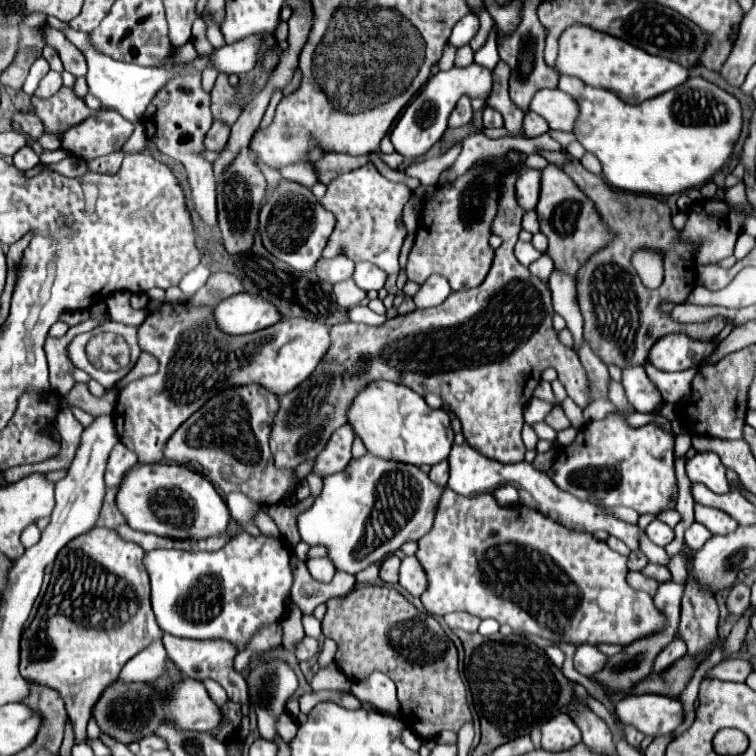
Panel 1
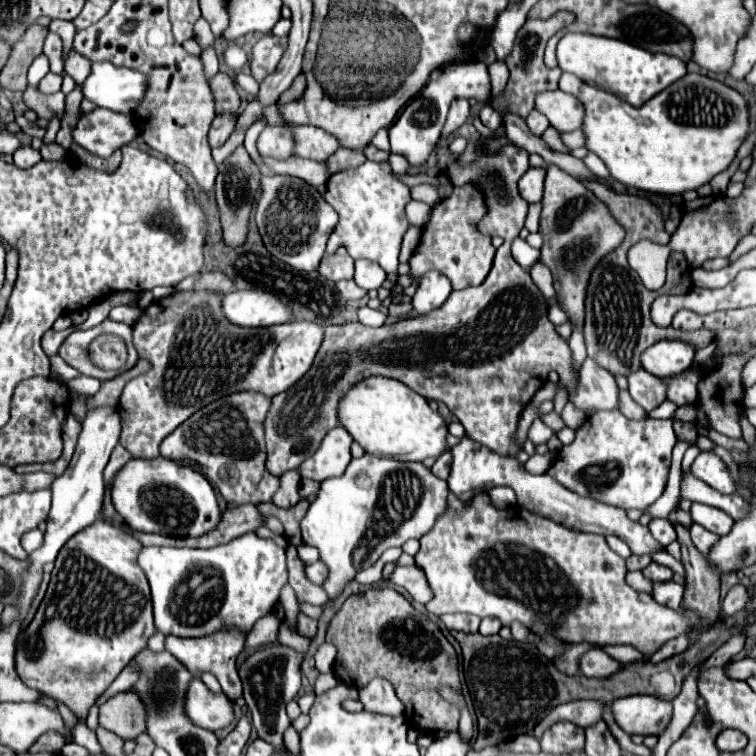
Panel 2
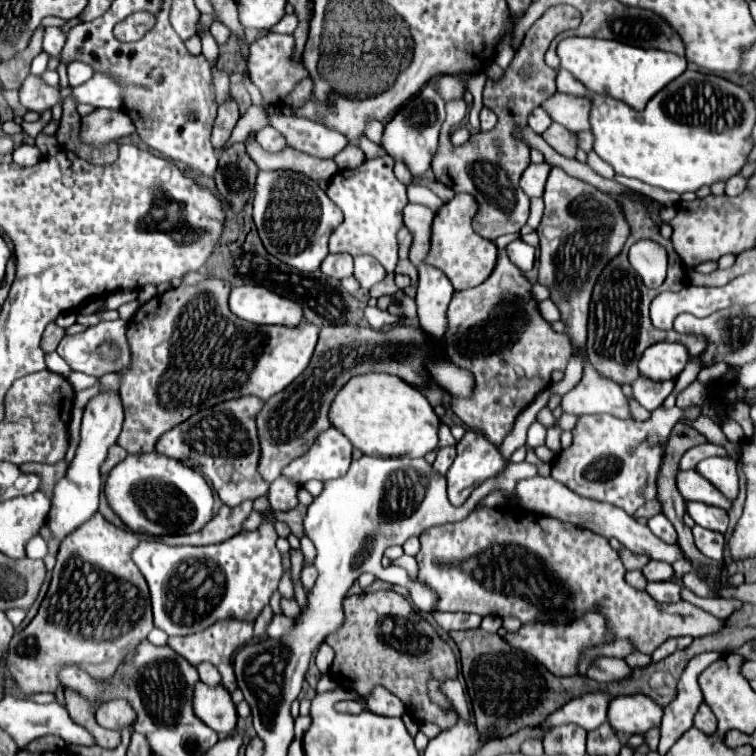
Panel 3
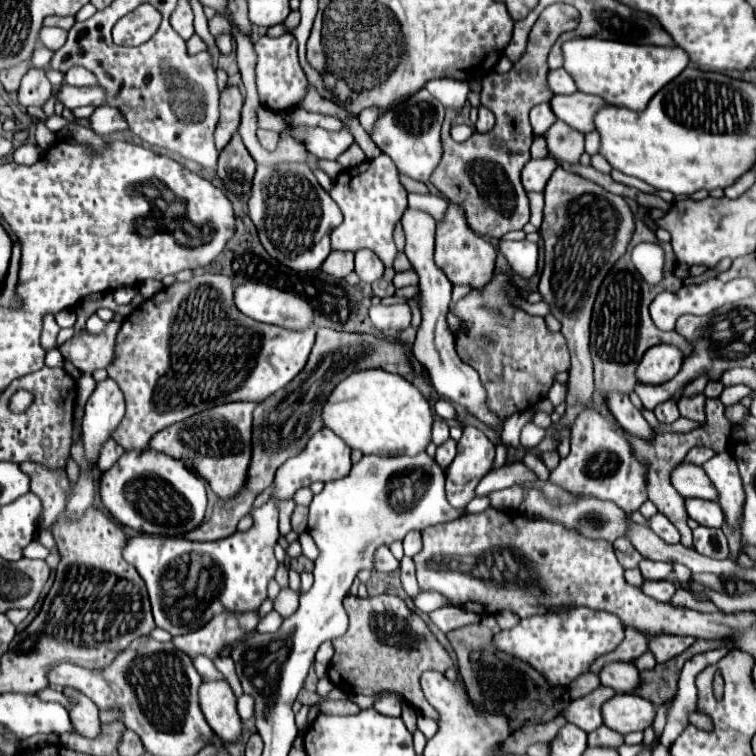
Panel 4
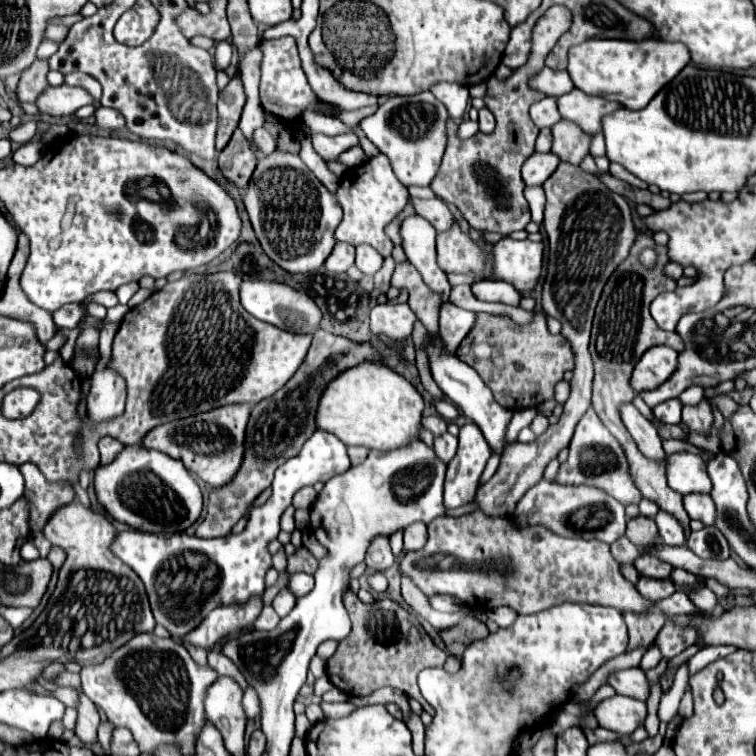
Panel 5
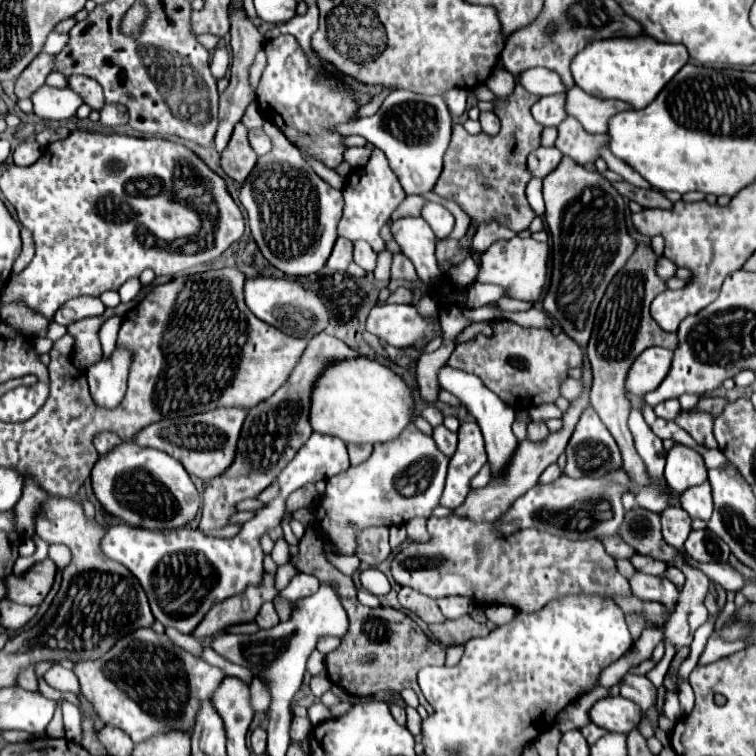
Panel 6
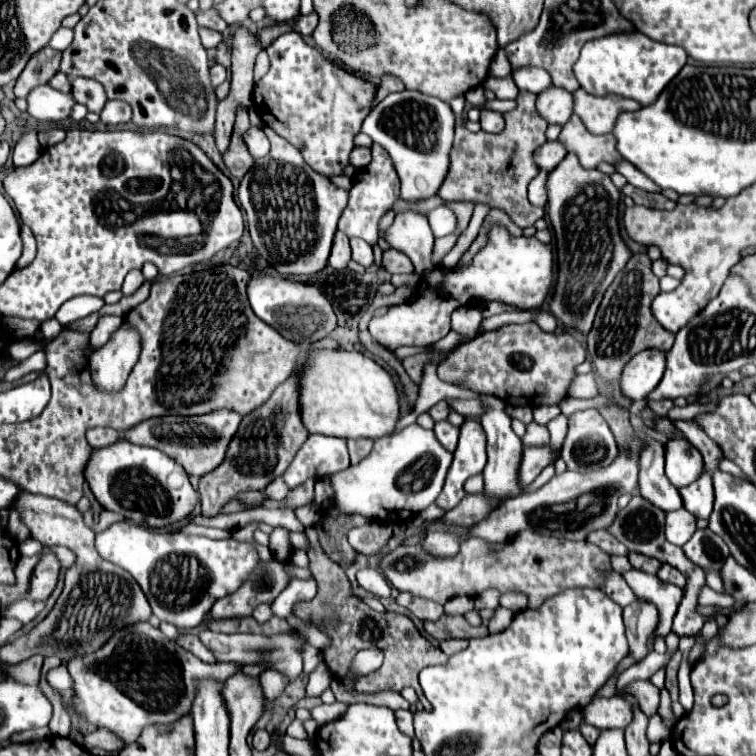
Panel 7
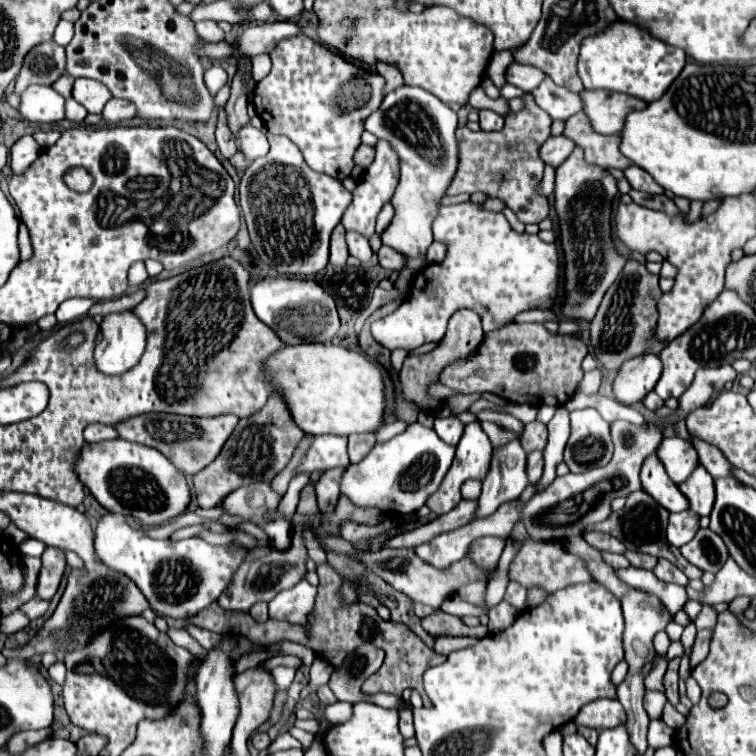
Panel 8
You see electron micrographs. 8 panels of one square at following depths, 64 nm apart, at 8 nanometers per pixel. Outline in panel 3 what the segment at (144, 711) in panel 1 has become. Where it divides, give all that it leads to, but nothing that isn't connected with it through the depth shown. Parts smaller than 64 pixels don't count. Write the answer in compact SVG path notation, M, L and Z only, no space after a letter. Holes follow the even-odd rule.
M198 682L194 686L194 714L206 722L214 732L222 732L222 734L230 734L236 728L236 706L228 694L228 690L224 690L224 686L216 686L210 688L204 682ZM108 700L104 702L98 712L96 712L96 722L104 728L110 728L110 730L124 730L128 728L132 732L132 726L134 726L134 708L130 708L130 702L128 700Z

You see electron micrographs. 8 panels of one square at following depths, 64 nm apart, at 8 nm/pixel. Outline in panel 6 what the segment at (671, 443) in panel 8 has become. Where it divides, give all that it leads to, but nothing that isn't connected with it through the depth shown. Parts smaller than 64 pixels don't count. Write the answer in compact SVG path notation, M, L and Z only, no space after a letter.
M676 444L672 450L668 450L664 478L674 492L682 494L686 488L704 484L708 474L702 456L696 450Z

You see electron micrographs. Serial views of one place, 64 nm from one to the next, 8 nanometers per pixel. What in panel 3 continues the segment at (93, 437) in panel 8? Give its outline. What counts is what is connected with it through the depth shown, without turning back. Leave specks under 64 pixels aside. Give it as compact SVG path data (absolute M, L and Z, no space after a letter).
M114 444L112 448L110 448L110 452L108 452L108 458L106 458L106 462L102 464L102 468L100 468L100 472L102 472L102 476L108 476L108 472L118 464L118 462L122 462L126 458L126 452L118 446L118 444Z

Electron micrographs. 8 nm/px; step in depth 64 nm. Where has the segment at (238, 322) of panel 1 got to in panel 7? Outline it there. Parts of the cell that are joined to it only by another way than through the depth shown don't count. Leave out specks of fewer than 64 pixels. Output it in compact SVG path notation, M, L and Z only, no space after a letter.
M258 276L248 282L248 302L260 320L302 346L330 336L330 332L336 328L336 314L332 304L314 284L296 282L284 276Z

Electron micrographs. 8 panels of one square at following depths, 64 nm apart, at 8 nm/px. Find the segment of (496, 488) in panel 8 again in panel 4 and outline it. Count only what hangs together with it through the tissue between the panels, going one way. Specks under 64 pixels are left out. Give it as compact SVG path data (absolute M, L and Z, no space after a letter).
M405 211L401 218L401 224L404 234L406 234L406 250L404 252L406 252L410 264L414 266L414 270L420 278L422 324L418 328L412 352L416 356L416 360L428 370L430 380L432 380L438 394L464 406L482 424L494 426L498 420L496 420L496 416L490 416L490 412L486 410L486 392L480 384L478 372L472 366L464 364L454 350L454 334L450 332L450 326L446 320L448 308L450 308L452 284L446 278L446 274L440 268L436 268L434 258L432 258L435 248L436 222L432 216L423 211Z

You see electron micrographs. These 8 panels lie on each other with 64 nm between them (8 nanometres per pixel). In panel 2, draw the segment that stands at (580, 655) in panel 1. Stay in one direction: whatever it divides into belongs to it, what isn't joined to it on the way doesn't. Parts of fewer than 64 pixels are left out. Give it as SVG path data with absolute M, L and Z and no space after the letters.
M590 648L580 658L580 672L588 678L606 678L606 676L618 672L618 668L620 668L620 662L610 658L600 648Z

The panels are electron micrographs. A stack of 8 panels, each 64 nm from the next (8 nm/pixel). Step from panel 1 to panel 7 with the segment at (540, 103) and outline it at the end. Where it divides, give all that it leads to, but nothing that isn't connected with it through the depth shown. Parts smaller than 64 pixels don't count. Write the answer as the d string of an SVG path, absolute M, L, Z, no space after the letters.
M578 88L574 92L574 114L592 134L610 134L614 122L624 110L638 110L640 104L620 96L594 96Z

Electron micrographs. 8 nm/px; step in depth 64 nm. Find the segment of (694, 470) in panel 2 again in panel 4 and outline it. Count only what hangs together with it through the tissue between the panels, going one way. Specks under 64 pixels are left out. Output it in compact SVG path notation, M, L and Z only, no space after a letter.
M720 452L708 462L704 462L702 468L720 492L720 506L724 510L726 522L732 526L732 530L738 530L738 520L744 504L744 490L734 456L730 456L730 452Z

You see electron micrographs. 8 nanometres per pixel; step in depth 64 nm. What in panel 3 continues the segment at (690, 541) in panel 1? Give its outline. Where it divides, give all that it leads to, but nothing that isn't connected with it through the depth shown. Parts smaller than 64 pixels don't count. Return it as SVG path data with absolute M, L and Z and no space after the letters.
M694 526L692 532L694 532L694 542L704 556L714 558L714 560L722 560L722 556L724 556L724 536L720 532L712 532L712 530L706 530L702 526Z

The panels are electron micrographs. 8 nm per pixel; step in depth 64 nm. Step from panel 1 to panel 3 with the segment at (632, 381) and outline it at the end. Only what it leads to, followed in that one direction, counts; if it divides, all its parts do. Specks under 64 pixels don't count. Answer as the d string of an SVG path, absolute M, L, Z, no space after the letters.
M638 376L638 380L634 380L632 394L646 410L654 412L672 394L672 388L674 388L674 380L666 380L650 386L646 376Z

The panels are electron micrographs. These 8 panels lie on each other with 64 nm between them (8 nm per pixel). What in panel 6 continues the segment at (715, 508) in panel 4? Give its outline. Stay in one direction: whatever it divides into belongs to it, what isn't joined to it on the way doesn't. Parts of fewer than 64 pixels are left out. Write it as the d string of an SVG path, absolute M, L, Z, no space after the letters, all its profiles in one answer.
M702 484L698 488L688 488L686 492L680 494L680 504L682 508L692 516L700 520L710 520L712 516L712 494L710 494L710 484Z

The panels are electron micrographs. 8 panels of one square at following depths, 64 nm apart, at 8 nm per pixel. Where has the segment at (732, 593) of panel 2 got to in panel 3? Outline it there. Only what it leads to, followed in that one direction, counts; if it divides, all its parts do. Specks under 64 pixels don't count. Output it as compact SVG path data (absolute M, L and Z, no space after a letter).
M682 588L682 600L690 602L690 604L694 604L694 606L698 606L718 618L728 618L734 610L742 608L742 602L736 598L722 598L722 596L720 598L700 598L688 588Z

